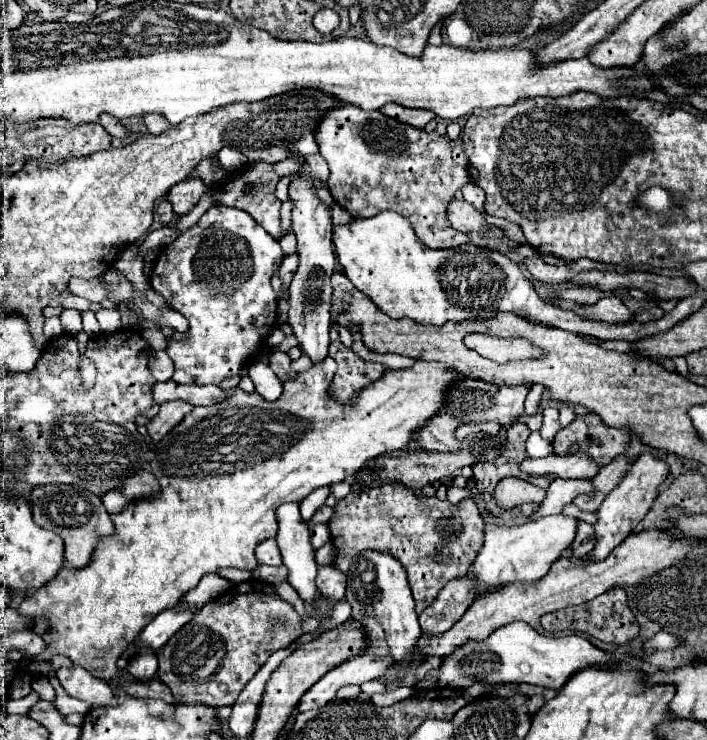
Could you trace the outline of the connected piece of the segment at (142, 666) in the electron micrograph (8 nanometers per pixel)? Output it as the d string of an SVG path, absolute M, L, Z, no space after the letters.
M139 651L135 659L127 665L127 671L137 679L137 681L151 681L157 675L157 657L153 651Z

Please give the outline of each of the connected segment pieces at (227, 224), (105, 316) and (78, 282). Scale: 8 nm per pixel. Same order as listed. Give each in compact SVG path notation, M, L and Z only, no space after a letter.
M211 207L189 231L185 231L183 235L179 235L175 239L175 243L163 247L157 255L157 261L153 265L153 271L151 271L151 287L155 293L163 295L167 305L175 311L179 311L187 321L189 321L189 329L185 331L185 339L183 341L177 341L177 343L169 343L167 345L167 355L173 359L173 365L175 365L175 373L173 373L173 381L177 383L195 383L195 385L209 385L209 383L215 383L219 385L225 377L231 377L231 375L237 375L241 369L247 369L253 359L259 355L261 347L265 345L265 339L269 337L269 333L277 327L277 301L275 301L275 291L271 287L271 277L273 277L273 269L275 265L279 265L283 261L283 251L279 247L279 241L273 239L261 225L255 223L255 219L251 215L247 215L245 211L239 211L239 209L231 209L231 207Z
M99 309L97 311L97 321L103 333L115 333L121 329L121 315L117 309Z
M73 277L69 281L69 291L73 295L85 297L85 299L97 301L97 303L101 303L101 301L105 301L109 297L109 287L99 277L97 279L91 279L91 281L81 279L81 277Z

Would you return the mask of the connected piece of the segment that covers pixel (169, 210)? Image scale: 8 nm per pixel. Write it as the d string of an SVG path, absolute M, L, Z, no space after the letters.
M161 199L157 205L157 215L161 219L161 223L171 223L173 221L173 207L167 199Z

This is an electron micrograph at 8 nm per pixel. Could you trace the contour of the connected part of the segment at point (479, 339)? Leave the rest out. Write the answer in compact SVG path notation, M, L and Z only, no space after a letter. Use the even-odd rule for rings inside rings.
M467 335L467 347L475 349L483 357L491 357L497 363L507 363L513 359L533 359L539 357L539 349L527 339L493 339L487 335Z

